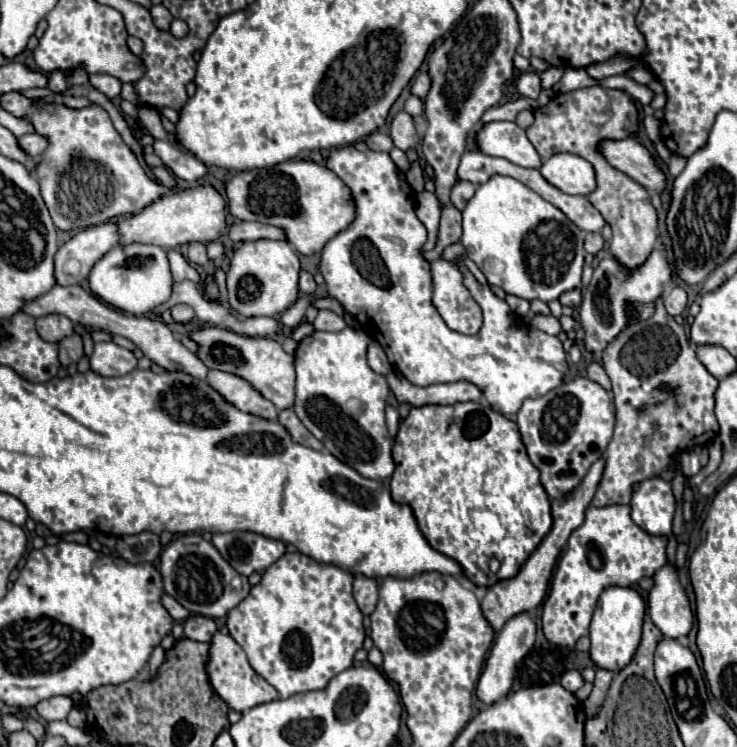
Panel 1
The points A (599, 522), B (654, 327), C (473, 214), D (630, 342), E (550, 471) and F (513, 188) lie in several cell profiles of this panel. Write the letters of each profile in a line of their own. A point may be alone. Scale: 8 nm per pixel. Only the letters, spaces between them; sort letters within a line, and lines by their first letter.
A
B D
C F
E

